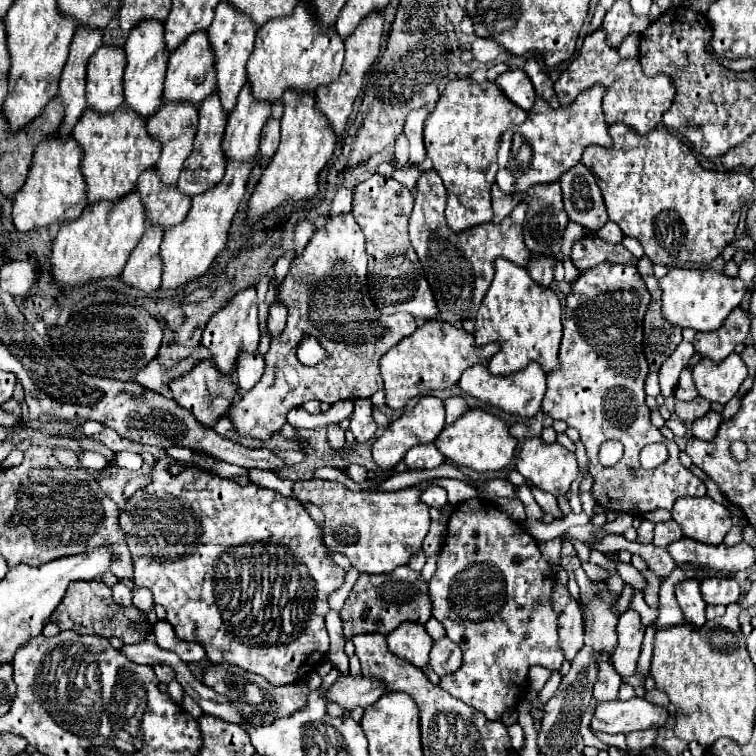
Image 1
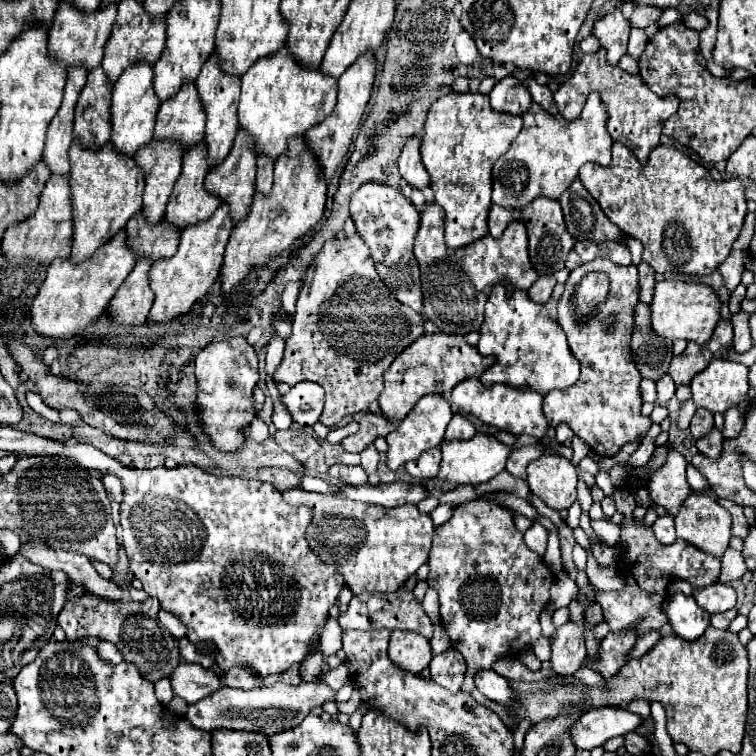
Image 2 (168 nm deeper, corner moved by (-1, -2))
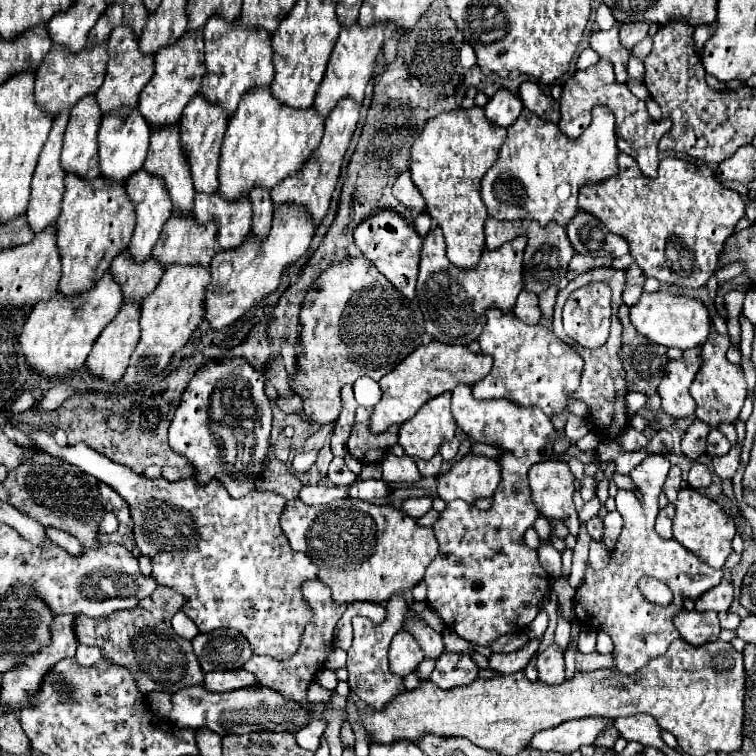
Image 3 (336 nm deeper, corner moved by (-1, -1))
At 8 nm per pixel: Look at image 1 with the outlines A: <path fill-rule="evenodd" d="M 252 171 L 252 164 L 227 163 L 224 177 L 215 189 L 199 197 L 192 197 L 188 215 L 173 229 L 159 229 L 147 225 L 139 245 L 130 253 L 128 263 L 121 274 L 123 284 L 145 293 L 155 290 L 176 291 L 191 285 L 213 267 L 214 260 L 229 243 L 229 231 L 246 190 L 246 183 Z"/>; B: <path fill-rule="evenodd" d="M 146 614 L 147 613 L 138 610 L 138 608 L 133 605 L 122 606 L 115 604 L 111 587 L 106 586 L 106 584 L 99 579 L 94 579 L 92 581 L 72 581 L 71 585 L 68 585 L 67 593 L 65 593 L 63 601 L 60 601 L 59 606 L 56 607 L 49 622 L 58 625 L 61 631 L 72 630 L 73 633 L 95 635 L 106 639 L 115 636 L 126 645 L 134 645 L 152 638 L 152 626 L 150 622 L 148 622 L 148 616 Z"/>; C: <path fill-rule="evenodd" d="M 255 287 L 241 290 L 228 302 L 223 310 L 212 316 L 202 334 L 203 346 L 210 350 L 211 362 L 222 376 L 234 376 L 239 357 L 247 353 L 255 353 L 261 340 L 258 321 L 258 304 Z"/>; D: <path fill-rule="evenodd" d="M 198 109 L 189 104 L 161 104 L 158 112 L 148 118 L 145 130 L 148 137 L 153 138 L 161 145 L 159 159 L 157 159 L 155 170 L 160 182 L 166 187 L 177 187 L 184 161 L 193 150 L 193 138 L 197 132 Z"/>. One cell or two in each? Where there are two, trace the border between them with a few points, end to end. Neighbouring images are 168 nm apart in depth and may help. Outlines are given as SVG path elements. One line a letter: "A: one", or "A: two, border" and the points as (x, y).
A: two, border (164, 232), (159, 245), (161, 288)
B: one
C: one
D: one

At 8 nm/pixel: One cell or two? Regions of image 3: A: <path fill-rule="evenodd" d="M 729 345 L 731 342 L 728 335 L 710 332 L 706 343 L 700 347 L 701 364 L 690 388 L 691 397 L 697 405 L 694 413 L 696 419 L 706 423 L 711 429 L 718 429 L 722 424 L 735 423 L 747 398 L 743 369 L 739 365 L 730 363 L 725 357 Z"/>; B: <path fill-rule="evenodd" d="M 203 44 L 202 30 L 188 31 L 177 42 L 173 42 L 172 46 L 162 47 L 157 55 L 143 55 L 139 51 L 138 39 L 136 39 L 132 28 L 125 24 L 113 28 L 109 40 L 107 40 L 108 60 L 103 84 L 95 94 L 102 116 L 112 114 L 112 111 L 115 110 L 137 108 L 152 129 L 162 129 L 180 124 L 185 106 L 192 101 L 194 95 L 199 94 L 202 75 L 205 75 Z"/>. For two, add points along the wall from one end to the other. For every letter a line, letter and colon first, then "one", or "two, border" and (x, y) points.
A: one
B: two, border (154, 56), (153, 72), (138, 94), (136, 107)

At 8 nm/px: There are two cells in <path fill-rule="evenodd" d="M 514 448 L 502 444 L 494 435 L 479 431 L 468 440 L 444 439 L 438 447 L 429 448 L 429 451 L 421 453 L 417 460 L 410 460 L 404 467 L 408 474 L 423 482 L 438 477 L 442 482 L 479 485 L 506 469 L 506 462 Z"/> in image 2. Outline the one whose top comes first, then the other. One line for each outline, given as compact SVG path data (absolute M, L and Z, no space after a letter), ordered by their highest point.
M479 431L468 440L444 439L438 448L441 449L442 454L438 479L442 482L457 483L458 485L479 485L488 482L506 469L506 462L515 446L502 444L494 435Z
M438 447L429 448L429 451L421 453L417 460L410 460L404 464L405 470L414 478L427 481L438 477L438 469L442 460L441 449Z

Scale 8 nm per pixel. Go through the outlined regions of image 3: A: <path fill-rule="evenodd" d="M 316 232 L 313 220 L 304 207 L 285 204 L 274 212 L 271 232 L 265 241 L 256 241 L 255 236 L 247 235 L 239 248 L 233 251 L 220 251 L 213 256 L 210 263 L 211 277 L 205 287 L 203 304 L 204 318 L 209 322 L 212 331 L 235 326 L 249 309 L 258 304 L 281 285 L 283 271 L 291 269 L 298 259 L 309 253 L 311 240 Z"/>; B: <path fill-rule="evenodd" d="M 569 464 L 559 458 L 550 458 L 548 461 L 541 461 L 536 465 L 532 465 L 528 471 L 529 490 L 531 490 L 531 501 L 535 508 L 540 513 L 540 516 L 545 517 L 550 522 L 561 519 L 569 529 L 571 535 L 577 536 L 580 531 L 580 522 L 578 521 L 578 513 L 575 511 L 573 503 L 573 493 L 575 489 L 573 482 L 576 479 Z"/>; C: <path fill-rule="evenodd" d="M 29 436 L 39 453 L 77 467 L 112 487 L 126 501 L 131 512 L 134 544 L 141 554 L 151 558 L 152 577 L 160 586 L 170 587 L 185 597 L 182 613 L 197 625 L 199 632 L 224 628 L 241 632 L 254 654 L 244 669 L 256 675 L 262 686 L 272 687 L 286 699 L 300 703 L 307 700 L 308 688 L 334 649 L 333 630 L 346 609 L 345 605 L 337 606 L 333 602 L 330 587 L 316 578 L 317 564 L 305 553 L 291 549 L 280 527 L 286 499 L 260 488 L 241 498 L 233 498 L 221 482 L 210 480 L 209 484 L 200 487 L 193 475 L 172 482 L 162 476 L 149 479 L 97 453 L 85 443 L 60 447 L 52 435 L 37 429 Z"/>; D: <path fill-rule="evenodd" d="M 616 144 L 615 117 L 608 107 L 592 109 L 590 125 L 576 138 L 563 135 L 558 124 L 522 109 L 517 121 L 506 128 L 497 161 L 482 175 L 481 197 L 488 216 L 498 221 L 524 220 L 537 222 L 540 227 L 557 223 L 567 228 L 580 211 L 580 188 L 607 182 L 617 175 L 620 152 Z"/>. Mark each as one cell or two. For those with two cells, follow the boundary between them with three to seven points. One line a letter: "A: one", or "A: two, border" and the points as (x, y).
A: one
B: one
C: two, border (315, 578), (310, 578), (300, 587), (310, 614), (294, 652), (284, 659), (254, 654)
D: one

